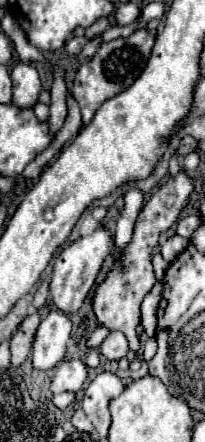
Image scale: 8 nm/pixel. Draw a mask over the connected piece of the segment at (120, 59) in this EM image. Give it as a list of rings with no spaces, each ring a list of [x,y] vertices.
[[[136,30],[134,34],[130,34],[128,38],[116,38],[112,42],[102,44],[96,54],[92,56],[92,60],[84,66],[80,66],[80,70],[76,72],[74,84],[72,84],[72,94],[80,104],[82,110],[82,126],[88,126],[88,122],[92,120],[92,116],[96,114],[96,110],[108,100],[114,98],[116,94],[120,94],[122,90],[130,88],[132,82],[142,74],[142,70],[146,68],[146,62],[150,58],[152,52],[152,34],[146,30]]]

